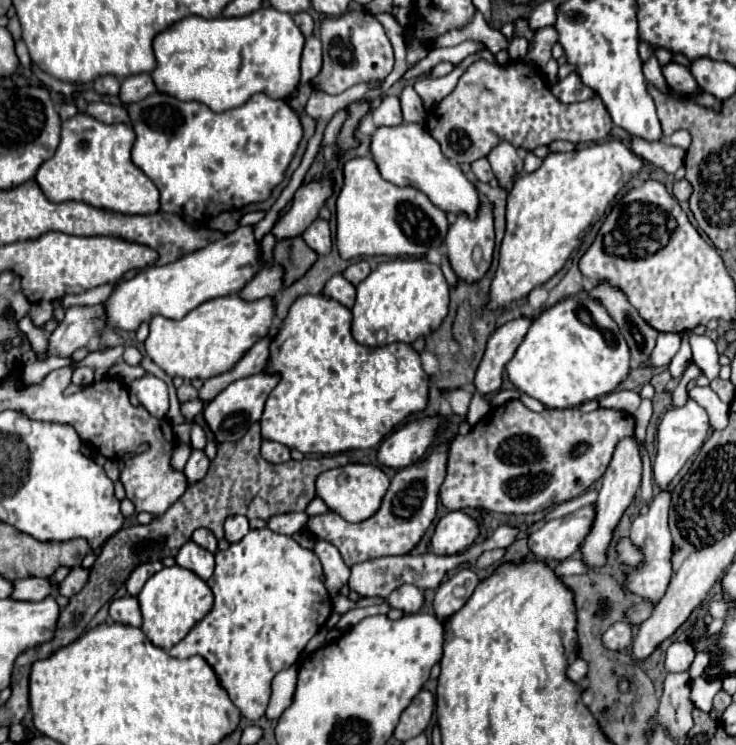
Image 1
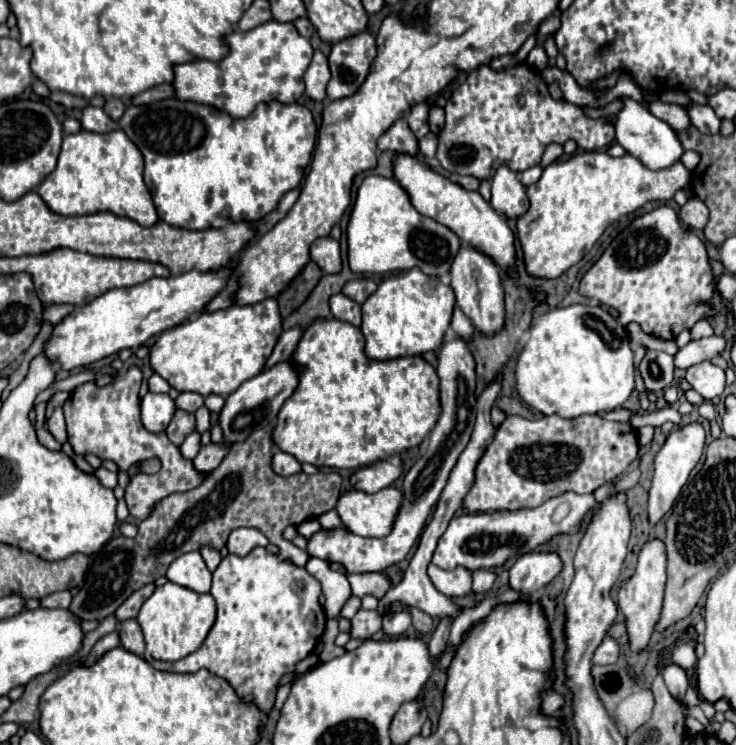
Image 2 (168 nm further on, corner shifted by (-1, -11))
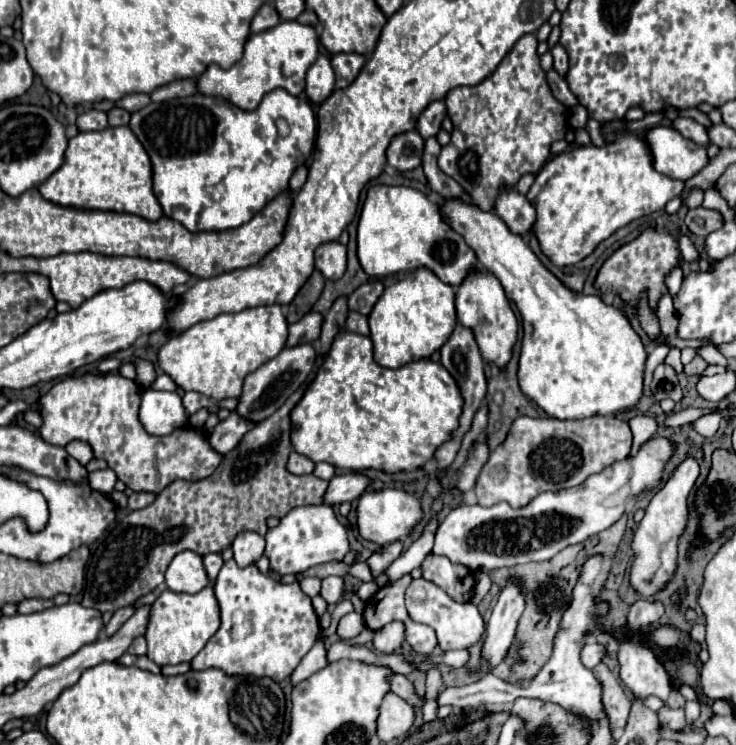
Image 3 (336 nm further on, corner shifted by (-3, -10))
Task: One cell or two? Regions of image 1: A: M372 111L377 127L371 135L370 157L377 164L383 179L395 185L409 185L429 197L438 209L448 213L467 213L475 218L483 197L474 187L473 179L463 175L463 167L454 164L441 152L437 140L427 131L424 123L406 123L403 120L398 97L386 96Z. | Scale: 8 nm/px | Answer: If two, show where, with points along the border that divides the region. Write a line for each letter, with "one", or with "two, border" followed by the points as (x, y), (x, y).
A: two, border (404, 122), (390, 125), (377, 127)

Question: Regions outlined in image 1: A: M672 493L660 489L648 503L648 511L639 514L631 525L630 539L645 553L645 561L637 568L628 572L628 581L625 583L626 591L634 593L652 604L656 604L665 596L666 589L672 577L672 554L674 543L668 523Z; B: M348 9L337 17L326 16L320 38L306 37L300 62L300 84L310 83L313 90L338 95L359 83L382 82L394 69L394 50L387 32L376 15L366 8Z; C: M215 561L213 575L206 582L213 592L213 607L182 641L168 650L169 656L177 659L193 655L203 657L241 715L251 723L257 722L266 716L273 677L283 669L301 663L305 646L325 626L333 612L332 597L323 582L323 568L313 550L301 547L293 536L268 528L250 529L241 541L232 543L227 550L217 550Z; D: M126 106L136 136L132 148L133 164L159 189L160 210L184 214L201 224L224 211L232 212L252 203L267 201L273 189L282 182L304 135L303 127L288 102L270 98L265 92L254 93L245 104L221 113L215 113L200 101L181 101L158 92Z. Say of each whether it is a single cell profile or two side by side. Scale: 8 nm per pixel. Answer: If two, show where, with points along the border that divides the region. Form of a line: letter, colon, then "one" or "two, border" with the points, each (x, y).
A: one
B: two, border (320, 38), (321, 68), (310, 82)
C: one
D: one

